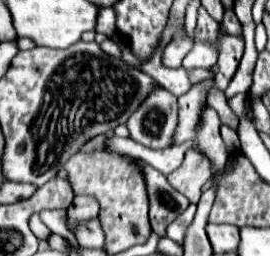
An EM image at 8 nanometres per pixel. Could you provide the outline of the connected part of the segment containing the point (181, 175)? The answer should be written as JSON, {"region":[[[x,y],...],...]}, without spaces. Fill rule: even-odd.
{"region":[[[189,149],[181,167],[175,169],[167,179],[179,193],[187,195],[191,203],[197,203],[203,183],[211,179],[211,161],[201,153],[195,153],[195,149]]]}

